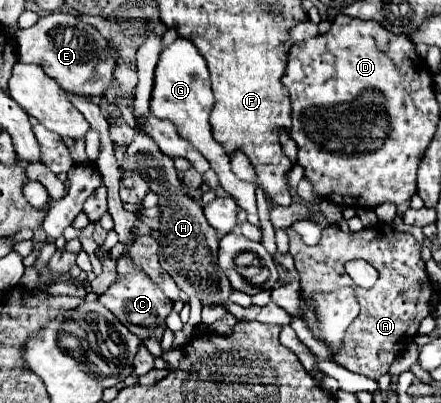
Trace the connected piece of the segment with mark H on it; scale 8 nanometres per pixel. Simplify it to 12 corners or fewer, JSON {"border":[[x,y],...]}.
{"border":[[135,125],[121,169],[161,197],[159,263],[189,297],[229,297],[217,231],[173,157]]}

